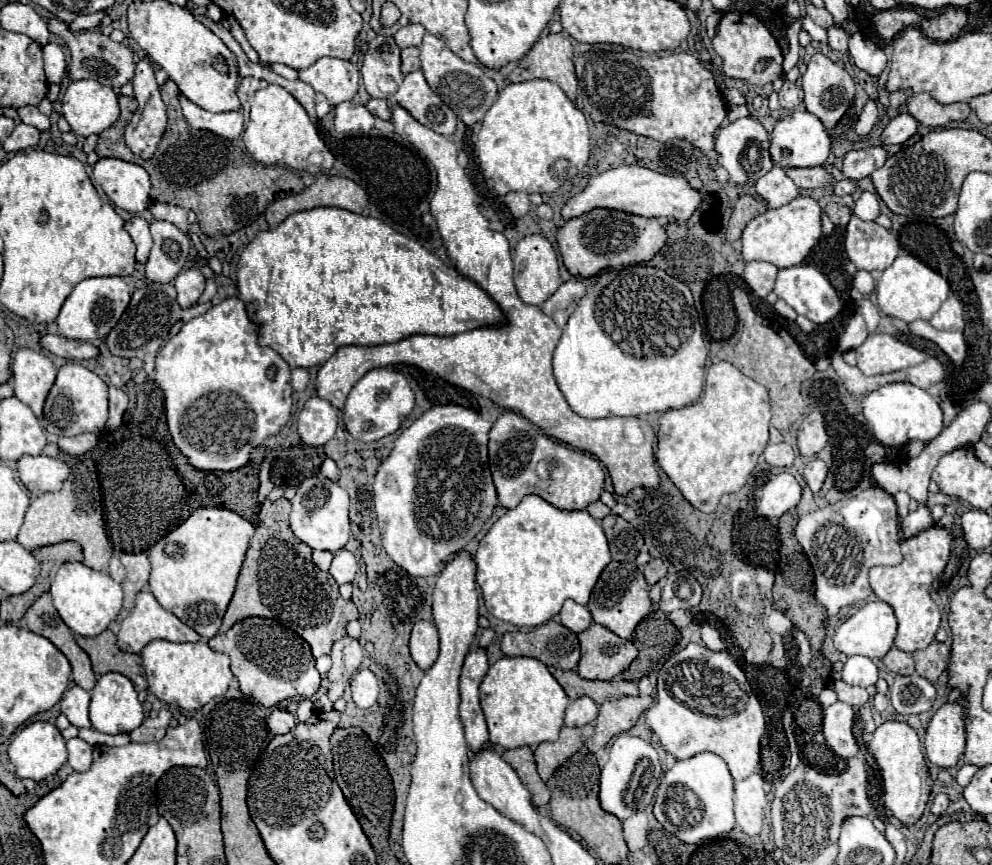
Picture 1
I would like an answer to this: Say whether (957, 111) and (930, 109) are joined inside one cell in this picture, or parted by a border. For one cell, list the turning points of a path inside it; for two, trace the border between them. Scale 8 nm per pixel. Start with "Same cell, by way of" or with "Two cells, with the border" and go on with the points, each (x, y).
Same cell, by way of (932, 111)

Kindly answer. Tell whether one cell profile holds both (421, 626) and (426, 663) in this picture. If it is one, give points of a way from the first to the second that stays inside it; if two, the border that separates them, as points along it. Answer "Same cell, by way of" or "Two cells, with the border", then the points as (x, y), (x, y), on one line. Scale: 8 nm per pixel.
Same cell, by way of (428, 644)

